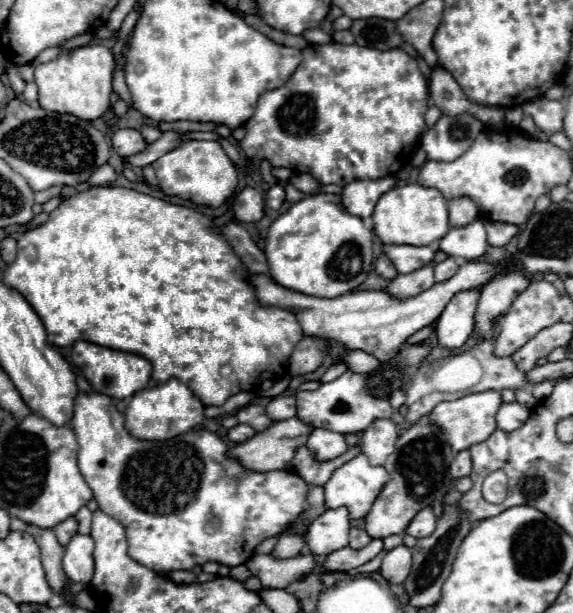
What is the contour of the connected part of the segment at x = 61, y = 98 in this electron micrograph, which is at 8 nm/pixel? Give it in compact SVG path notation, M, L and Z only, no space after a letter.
M86 45L62 51L54 61L34 65L34 81L38 85L38 103L46 111L72 113L84 121L100 119L110 107L114 55L106 45Z

